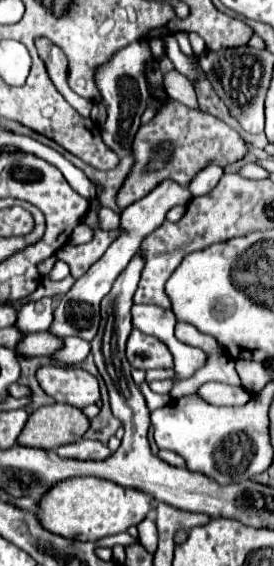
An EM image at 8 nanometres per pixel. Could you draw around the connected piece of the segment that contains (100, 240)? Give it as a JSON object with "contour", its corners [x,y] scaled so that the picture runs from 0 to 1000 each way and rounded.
{"contour":[[[354,405],[339,426],[325,426],[310,433],[230,436],[230,440],[208,443],[208,451],[215,451],[215,458],[230,458],[259,472],[259,486],[274,493],[288,493],[296,486],[310,486],[310,479],[354,458],[369,458],[383,440],[420,426],[427,415],[434,415],[434,408],[369,408],[369,405]]]}

